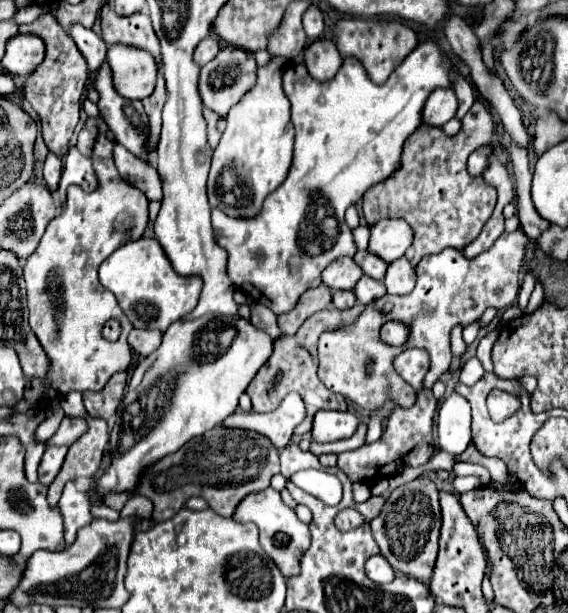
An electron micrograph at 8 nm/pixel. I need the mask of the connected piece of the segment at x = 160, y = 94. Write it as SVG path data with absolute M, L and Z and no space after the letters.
M160 76L154 94L142 100L142 104L148 112L148 120L150 120L150 134L148 134L148 142L146 142L148 152L156 150L156 138L160 134L160 114L162 114L164 102L166 102L166 88L164 88L164 78Z

